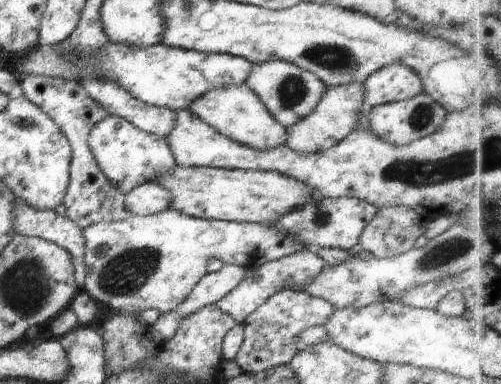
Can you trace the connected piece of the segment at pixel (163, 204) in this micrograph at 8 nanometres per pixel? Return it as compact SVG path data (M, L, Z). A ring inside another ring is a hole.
M158 183L140 185L122 196L128 210L141 217L163 213L171 208L173 201L169 190Z

